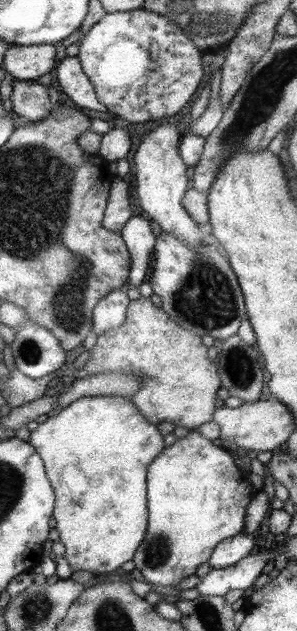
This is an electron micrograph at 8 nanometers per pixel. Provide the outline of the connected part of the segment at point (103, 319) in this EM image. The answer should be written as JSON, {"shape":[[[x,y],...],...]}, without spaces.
{"shape":[[[119,289],[101,298],[93,311],[93,331],[99,336],[121,327],[125,324],[129,305],[128,295]]]}

